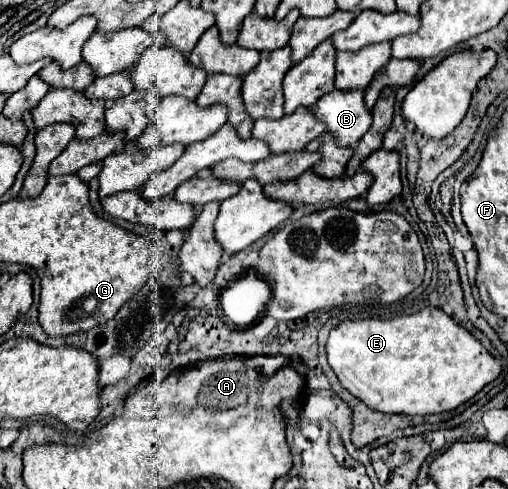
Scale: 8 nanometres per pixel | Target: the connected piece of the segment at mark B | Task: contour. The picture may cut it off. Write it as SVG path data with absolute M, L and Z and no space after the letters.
M329 92L319 98L313 116L325 124L337 146L353 148L371 126L371 112L363 104L363 92Z

